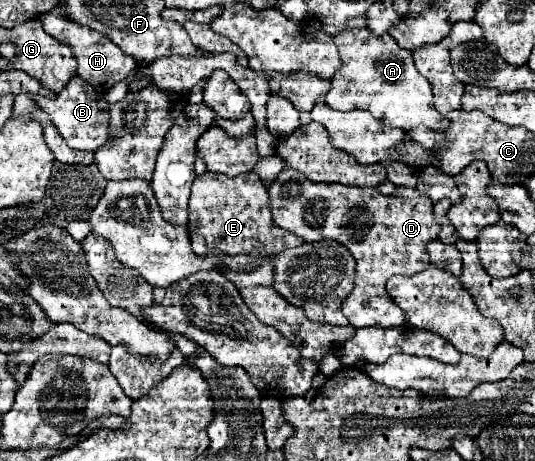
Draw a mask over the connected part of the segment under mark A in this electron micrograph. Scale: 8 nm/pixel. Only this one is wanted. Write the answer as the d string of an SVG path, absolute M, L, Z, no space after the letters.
M351 29L339 33L335 37L335 45L339 49L341 69L335 73L331 89L325 95L325 101L331 109L365 109L371 111L371 115L381 123L399 129L413 129L417 125L443 129L449 125L449 121L439 111L435 111L431 85L415 69L411 51L401 49L393 37L377 37L367 29Z

